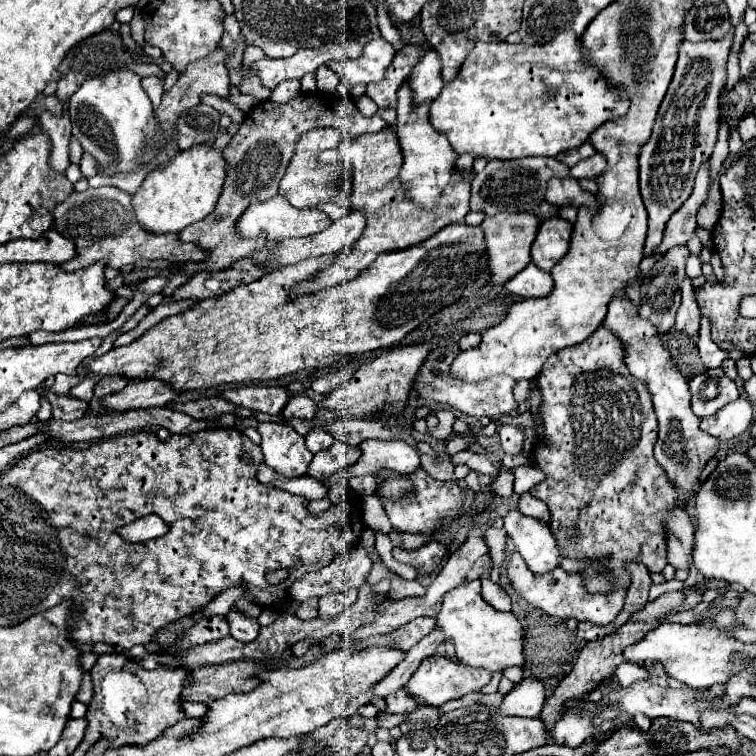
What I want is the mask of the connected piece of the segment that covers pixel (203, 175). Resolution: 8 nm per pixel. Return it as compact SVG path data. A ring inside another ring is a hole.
M195 145L179 151L169 163L151 171L133 195L133 209L141 227L151 233L179 233L187 225L205 219L223 191L227 167L223 151L213 145Z

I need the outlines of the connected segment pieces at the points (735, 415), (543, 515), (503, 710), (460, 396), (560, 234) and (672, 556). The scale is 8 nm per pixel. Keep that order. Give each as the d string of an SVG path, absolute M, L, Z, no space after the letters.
M741 393L735 401L721 407L715 415L701 419L701 429L721 441L727 441L731 437L745 433L751 425L751 419L753 419L751 401L745 393Z
M523 493L523 495L521 495L519 509L521 509L525 515L531 515L531 517L535 517L535 519L539 519L539 521L545 521L545 523L549 521L549 509L547 509L547 505L543 505L543 501L531 497L529 493Z
M527 677L517 683L497 707L501 715L519 715L519 717L537 717L543 709L545 691L539 679Z
M457 343L443 345L443 347L439 345L429 353L427 361L423 363L423 367L415 379L423 399L443 403L447 407L453 407L453 409L465 413L465 415L473 415L473 417L487 415L491 419L517 409L517 401L513 397L515 381L511 381L511 377L495 377L495 381L483 381L483 385L467 385L467 383L461 383L461 381L449 377L449 365L455 359L455 353L459 353Z
M561 217L543 221L531 247L531 261L543 271L551 271L567 255L569 243L571 243L569 221Z
M673 511L667 519L667 557L669 565L689 573L689 559L693 553L693 521L683 511Z

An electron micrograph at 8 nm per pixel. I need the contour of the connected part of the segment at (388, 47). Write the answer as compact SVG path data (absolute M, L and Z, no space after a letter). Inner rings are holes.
M377 39L369 41L363 47L361 57L331 61L329 69L333 69L345 85L359 85L359 83L367 85L383 79L393 57L395 57L393 45L387 43L385 39Z

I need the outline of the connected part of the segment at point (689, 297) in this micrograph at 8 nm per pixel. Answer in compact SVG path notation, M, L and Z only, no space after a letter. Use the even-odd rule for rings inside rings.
M685 277L681 283L681 307L677 313L677 323L675 329L681 331L691 339L691 343L697 343L697 333L699 333L699 305L695 297L695 287L691 283L691 277Z

